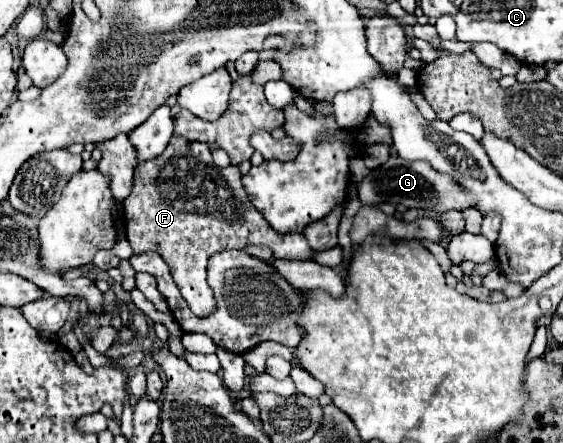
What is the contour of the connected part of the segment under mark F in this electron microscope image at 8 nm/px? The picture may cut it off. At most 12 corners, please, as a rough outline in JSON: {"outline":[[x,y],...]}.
{"outline":[[173,137],[123,199],[133,251],[159,253],[199,317],[207,259],[269,247],[313,261],[253,209],[237,165]]}

